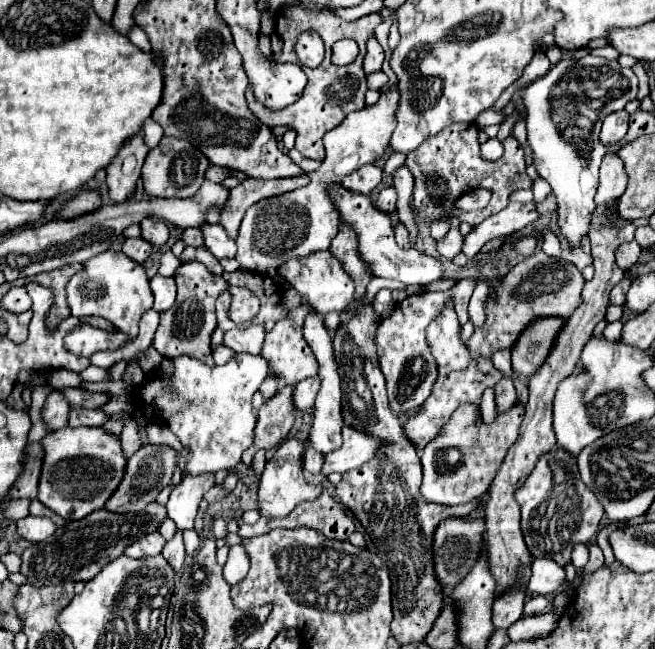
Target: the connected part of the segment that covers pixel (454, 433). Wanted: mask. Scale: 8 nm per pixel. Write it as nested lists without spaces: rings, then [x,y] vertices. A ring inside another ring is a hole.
[[[515,403],[509,411],[499,413],[493,423],[485,423],[481,419],[481,413],[477,411],[477,405],[461,405],[451,419],[445,423],[441,433],[421,449],[421,463],[423,463],[423,485],[421,485],[421,495],[431,501],[431,503],[441,503],[441,505],[463,505],[469,503],[481,495],[487,493],[497,469],[501,467],[501,461],[505,459],[507,449],[515,443],[519,435],[519,425],[523,421],[523,405]],[[457,447],[461,451],[459,461],[455,467],[445,469],[443,465],[443,455],[447,449]]]

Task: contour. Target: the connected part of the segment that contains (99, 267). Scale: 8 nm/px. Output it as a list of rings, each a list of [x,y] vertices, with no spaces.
[[[105,251],[89,259],[83,269],[71,277],[67,285],[67,301],[75,317],[97,315],[117,325],[129,339],[121,345],[123,349],[137,337],[141,315],[153,307],[153,293],[145,269],[141,265],[125,257],[121,251]]]

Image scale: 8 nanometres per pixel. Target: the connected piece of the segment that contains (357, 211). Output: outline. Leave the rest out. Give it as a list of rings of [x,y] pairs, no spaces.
[[[341,183],[329,185],[327,195],[331,203],[335,205],[339,213],[341,225],[347,225],[355,231],[357,235],[357,251],[361,261],[369,267],[369,273],[373,277],[383,277],[383,279],[397,279],[403,285],[429,285],[431,281],[443,279],[443,269],[441,263],[435,257],[429,257],[425,253],[419,253],[417,249],[403,251],[395,243],[395,229],[391,223],[391,217],[383,211],[379,211],[369,195],[345,189]]]

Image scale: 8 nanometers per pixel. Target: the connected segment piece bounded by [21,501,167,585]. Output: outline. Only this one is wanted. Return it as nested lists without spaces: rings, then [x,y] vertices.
[[[149,503],[143,511],[139,513],[111,513],[107,509],[99,509],[97,513],[91,513],[89,517],[81,519],[81,521],[71,521],[63,527],[59,527],[55,531],[53,537],[49,537],[43,543],[35,543],[29,549],[25,549],[23,557],[23,565],[21,565],[21,573],[29,579],[31,585],[61,585],[65,581],[89,581],[93,579],[103,565],[107,565],[109,561],[117,559],[123,555],[123,551],[133,543],[139,541],[141,537],[153,533],[159,529],[159,525],[167,519],[167,507],[161,503]]]

